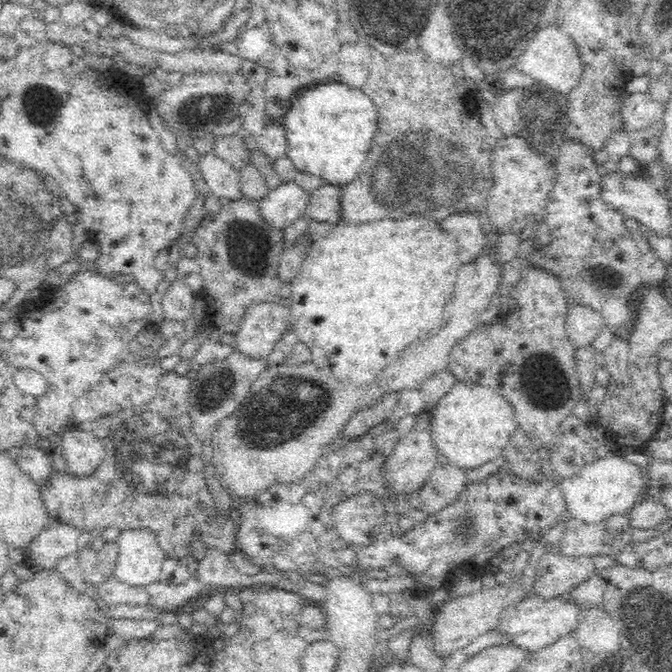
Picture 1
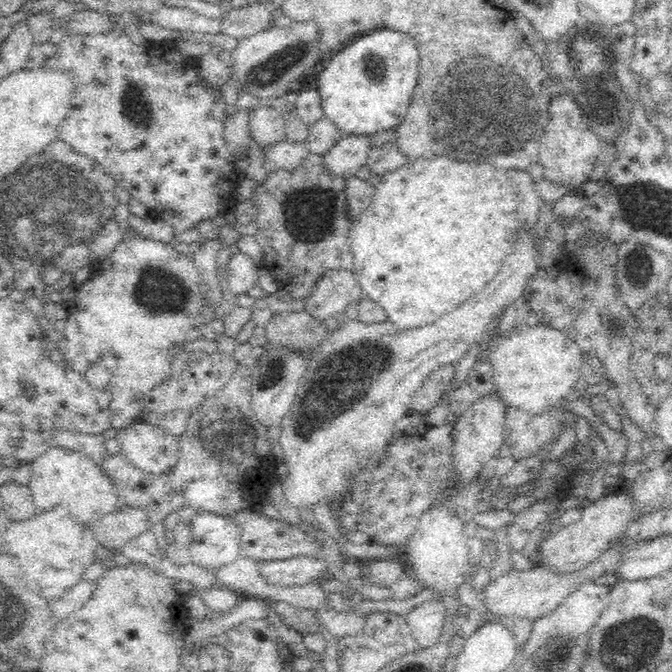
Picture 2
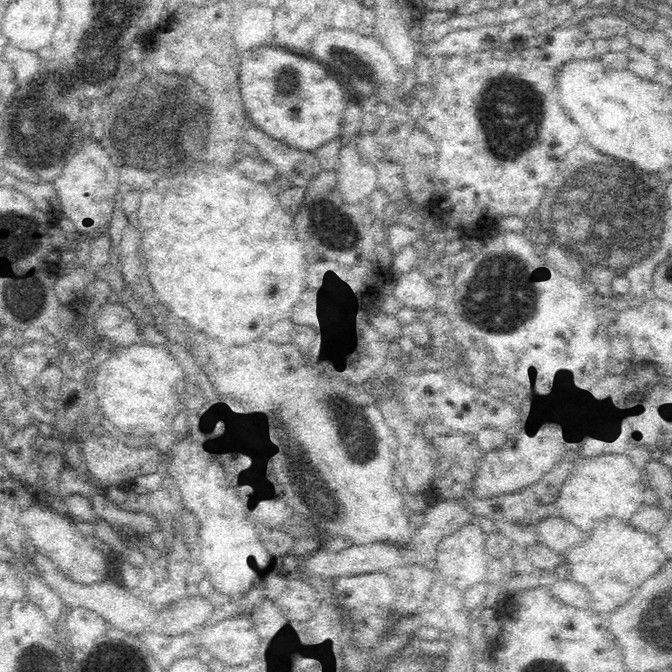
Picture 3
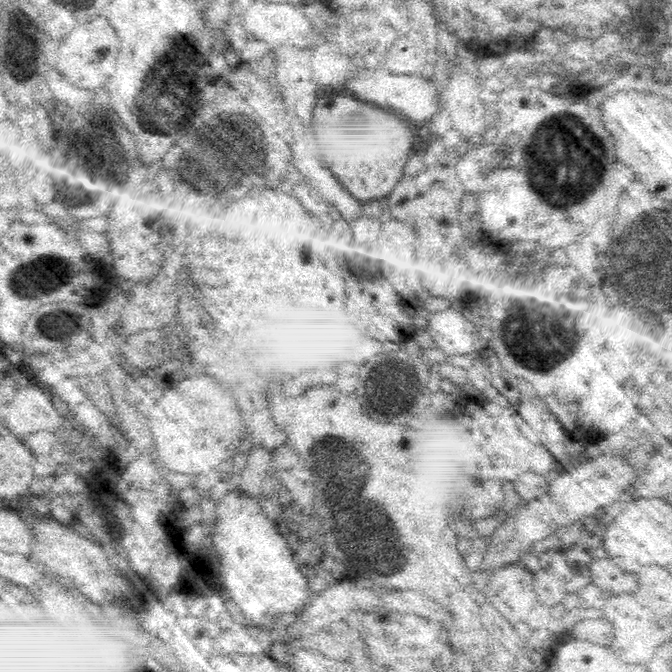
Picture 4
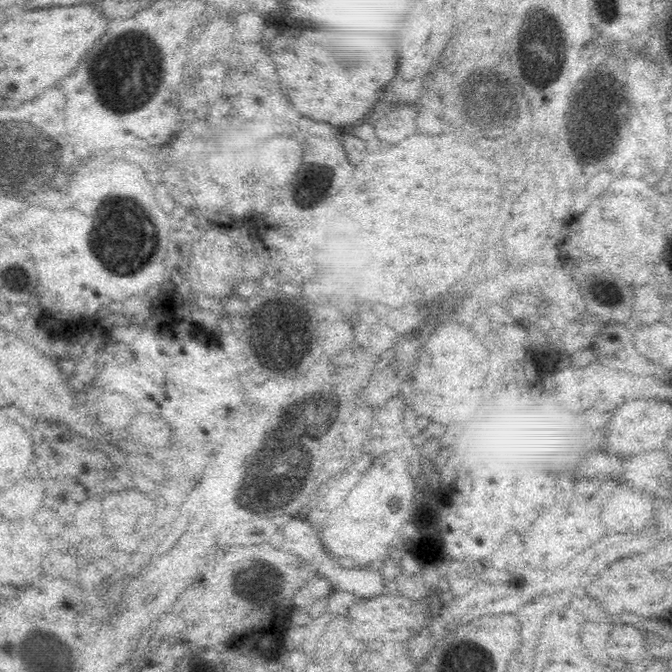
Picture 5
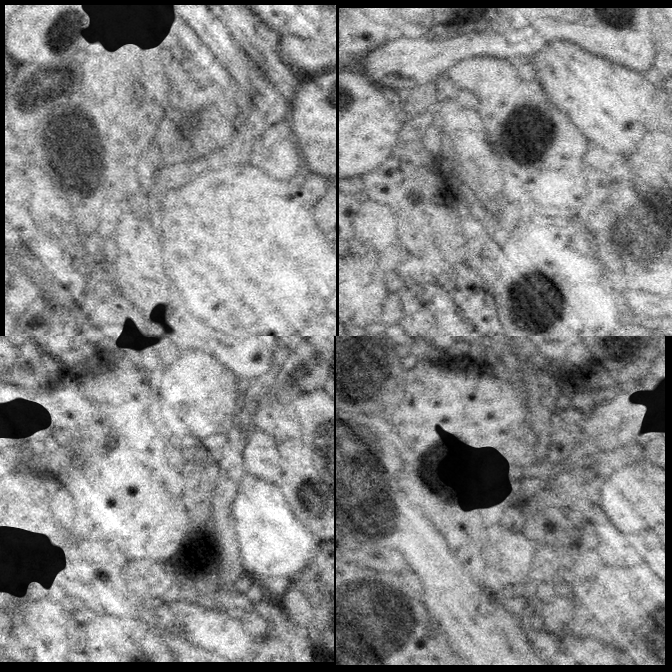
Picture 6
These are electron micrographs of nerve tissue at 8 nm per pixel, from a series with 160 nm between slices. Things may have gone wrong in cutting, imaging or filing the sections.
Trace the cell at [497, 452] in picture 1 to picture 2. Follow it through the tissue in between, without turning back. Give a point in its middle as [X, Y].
[533, 368]

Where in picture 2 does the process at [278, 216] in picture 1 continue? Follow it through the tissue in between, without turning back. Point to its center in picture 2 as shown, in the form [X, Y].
[351, 153]

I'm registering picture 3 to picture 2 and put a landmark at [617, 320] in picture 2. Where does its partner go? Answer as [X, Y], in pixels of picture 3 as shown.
[46, 348]

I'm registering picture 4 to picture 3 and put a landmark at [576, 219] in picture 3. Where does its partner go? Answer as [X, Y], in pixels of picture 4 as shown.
[638, 264]

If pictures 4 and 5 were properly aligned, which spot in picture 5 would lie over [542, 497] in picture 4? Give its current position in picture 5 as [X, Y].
[99, 418]

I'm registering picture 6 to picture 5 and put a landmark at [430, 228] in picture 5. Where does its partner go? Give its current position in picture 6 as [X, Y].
[238, 275]

